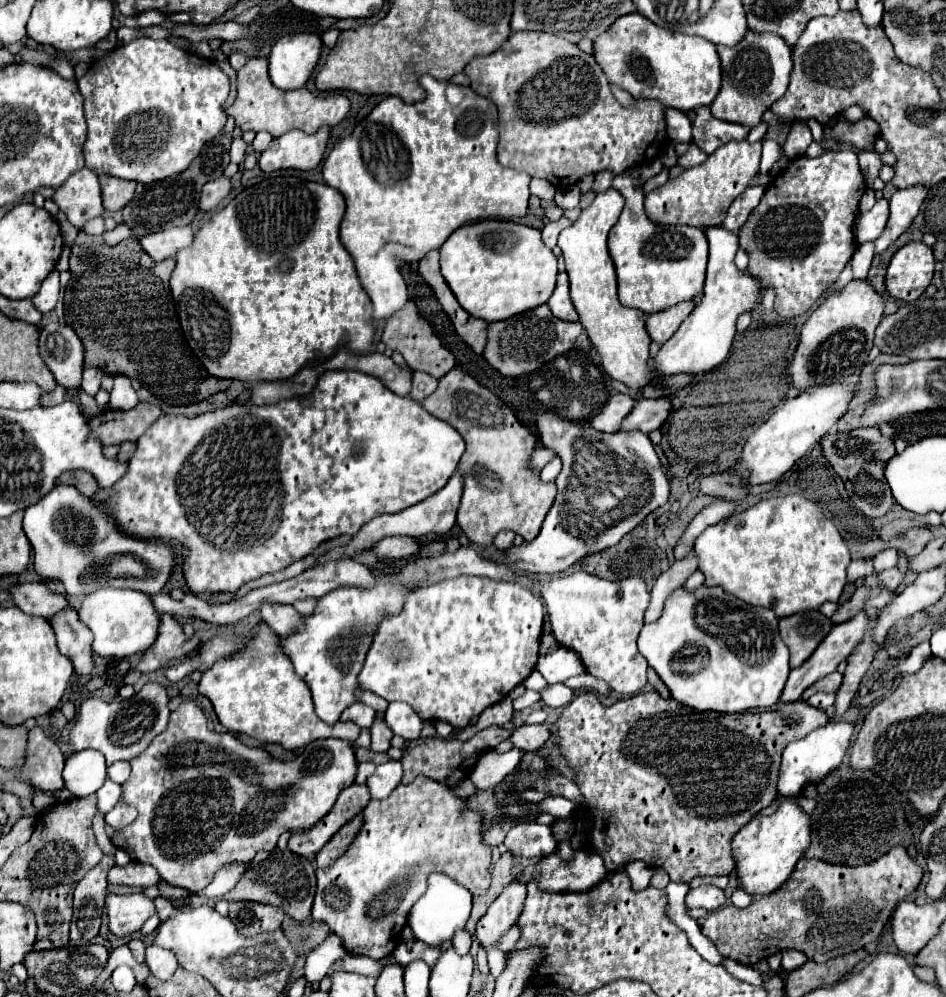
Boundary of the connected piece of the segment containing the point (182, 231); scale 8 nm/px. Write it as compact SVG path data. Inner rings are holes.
M190 227L164 229L160 233L142 237L140 245L154 261L162 261L162 259L174 257L178 253L178 249L192 245L192 229Z

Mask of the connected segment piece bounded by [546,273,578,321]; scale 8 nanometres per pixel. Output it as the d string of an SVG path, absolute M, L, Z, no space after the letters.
M558 273L558 283L556 289L552 293L552 297L546 303L552 311L552 315L556 315L562 321L578 321L578 313L570 301L570 291L568 291L568 275L566 273Z

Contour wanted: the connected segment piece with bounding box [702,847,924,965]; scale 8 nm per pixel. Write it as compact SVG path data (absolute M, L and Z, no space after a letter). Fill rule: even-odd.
M894 847L892 851L888 851L888 855L882 855L880 859L858 867L824 863L820 859L800 859L790 879L780 889L768 895L754 897L746 909L728 905L712 911L702 923L702 933L716 945L722 957L734 959L744 965L754 965L760 959L766 959L784 949L802 951L810 961L824 963L836 955L856 951L866 943L878 941L896 905L916 891L922 877L922 867L916 865L916 861L906 853L904 847Z

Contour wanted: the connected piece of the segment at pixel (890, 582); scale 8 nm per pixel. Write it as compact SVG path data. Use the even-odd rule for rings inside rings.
M892 567L892 569L886 569L886 571L880 571L876 577L878 577L878 583L882 589L888 589L888 591L898 591L902 589L904 581L906 581L906 573L902 573L898 567Z

